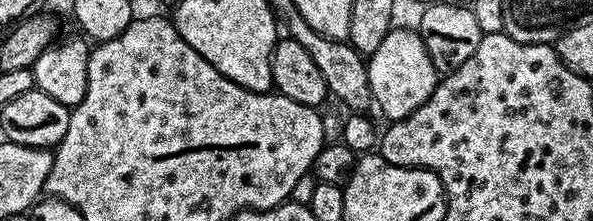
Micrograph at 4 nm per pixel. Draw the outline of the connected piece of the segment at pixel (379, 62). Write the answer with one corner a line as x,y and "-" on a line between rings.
401,25
394,26
393,30
383,37
379,49
368,56
369,84
373,94
374,104
386,115
386,120
396,121
406,119
431,93
437,88
439,76
431,57
427,53
427,45
423,45
420,34
416,30
408,31

